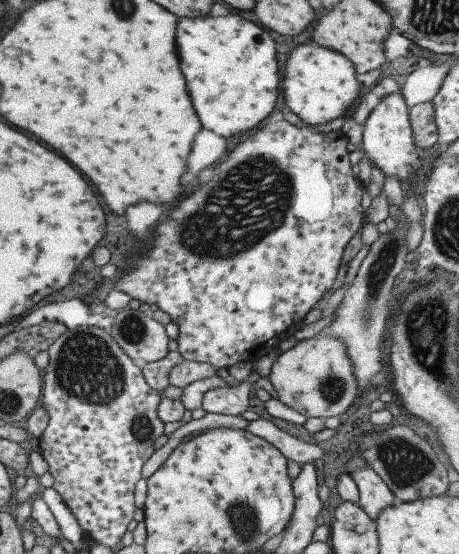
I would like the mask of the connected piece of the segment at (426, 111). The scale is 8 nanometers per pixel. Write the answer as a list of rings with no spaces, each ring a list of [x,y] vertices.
[[[423,102],[408,108],[408,118],[415,145],[421,149],[431,149],[437,141],[432,102]]]

